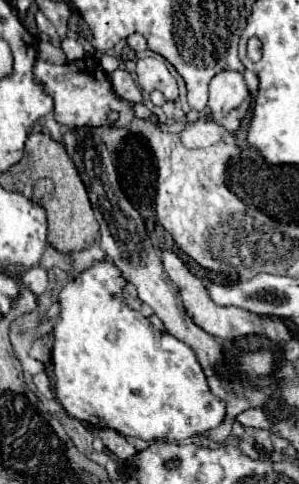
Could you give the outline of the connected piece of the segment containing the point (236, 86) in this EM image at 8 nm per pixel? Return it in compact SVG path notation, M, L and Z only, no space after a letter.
M222 70L210 80L210 102L208 108L214 118L226 116L248 98L248 88L240 72Z

